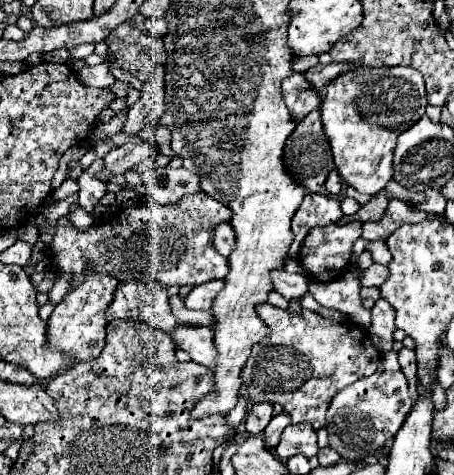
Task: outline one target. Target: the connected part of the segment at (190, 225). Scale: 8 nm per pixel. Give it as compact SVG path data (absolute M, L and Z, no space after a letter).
M199 190L197 194L187 194L177 204L165 204L165 206L157 204L153 198L147 198L145 202L113 212L111 216L99 220L97 224L89 226L89 230L83 230L83 232L77 230L67 216L63 216L55 224L55 234L51 242L51 264L57 274L71 274L71 282L69 282L71 288L79 286L85 280L87 270L91 268L93 272L109 274L119 282L127 282L127 280L147 282L155 278L163 288L183 286L183 284L195 286L209 280L219 280L219 278L225 278L225 274L229 272L229 266L227 266L227 258L213 248L211 232L217 224L229 222L229 218L231 218L231 210L225 204L213 200L203 190Z

